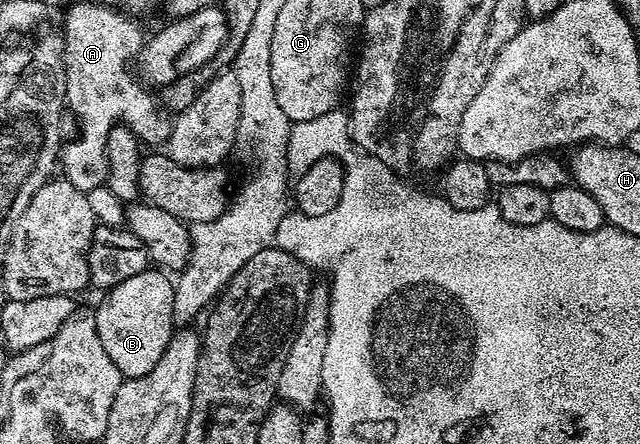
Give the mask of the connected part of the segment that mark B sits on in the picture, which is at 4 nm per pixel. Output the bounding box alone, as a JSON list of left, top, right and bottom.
[95,269,175,379]

